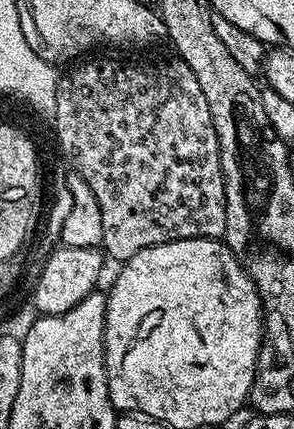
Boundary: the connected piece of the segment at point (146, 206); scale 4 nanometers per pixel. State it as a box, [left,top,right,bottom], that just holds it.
[54,55,226,263]

